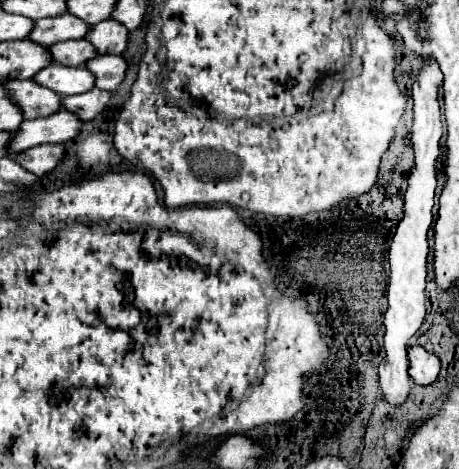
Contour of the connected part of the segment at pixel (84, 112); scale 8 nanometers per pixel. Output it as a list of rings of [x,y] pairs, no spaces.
[[[92,88],[84,94],[76,94],[76,96],[66,96],[62,100],[62,108],[76,114],[80,118],[80,122],[86,122],[86,120],[92,120],[96,114],[100,114],[108,100],[110,100],[110,92],[106,90],[100,90],[100,88]]]

